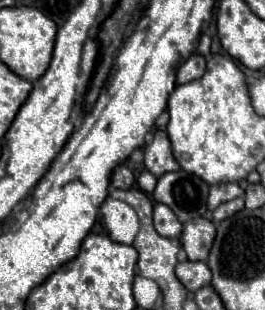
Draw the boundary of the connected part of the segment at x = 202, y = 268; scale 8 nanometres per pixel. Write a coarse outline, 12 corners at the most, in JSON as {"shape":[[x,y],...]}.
{"shape":[[179,262],[175,274],[189,292],[211,284],[205,262]]}

